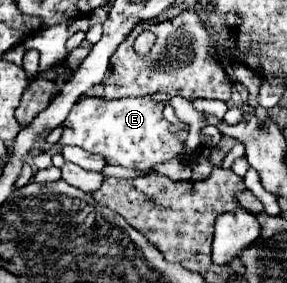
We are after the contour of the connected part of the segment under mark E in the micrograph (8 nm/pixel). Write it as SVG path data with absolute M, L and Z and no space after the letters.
M81 98L75 102L71 114L63 122L65 132L59 140L61 146L81 146L91 154L101 154L107 164L123 166L129 170L151 172L155 164L163 164L171 158L185 154L185 144L175 136L169 122L163 118L163 104L143 98Z

